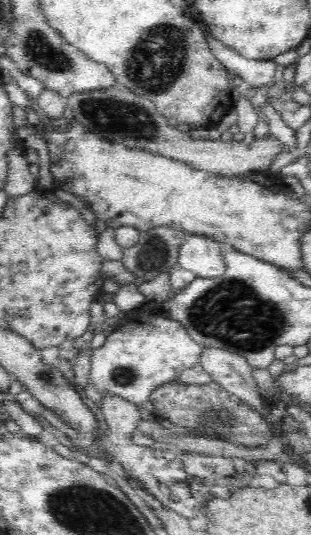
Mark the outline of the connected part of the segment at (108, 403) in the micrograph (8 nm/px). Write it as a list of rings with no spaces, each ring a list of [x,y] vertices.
[[[114,395],[103,397],[101,401],[103,416],[112,433],[131,437],[138,430],[141,420],[138,405]]]

